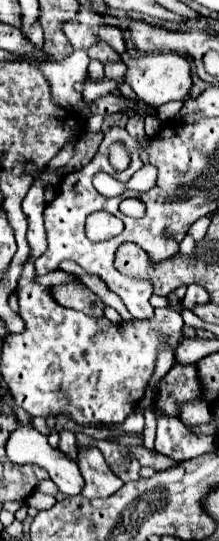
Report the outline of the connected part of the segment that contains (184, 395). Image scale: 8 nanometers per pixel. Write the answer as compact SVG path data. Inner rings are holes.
M174 364L160 382L156 404L166 414L176 416L178 408L180 408L178 404L200 398L200 394L202 394L202 388L200 388L200 382L196 376L196 366L194 364L190 364L190 366Z

